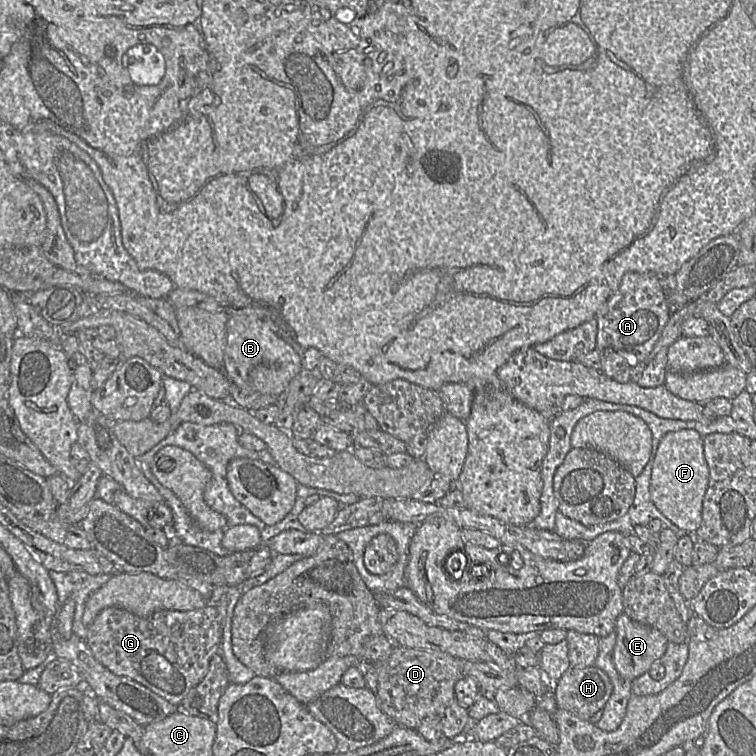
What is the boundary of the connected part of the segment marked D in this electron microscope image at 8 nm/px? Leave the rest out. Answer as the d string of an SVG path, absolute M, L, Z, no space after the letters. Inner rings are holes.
M393 645L393 650L390 656L383 662L379 662L376 664L373 664L374 668L377 671L378 676L378 690L376 692L377 700L378 700L378 706L380 709L389 716L397 725L416 730L420 723L427 717L436 715L441 716L443 711L454 701L455 699L455 693L454 693L454 686L455 683L464 677L463 675L463 663L467 660L461 660L459 658L453 657L449 654L442 653L442 652L434 652L434 651L426 651L426 650L417 650L417 649L411 649L411 648L405 648L398 645Z

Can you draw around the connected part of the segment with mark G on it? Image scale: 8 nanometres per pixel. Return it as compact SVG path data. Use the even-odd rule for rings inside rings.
M112 606L103 609L87 628L86 642L94 658L112 673L130 678L179 706L189 691L204 679L212 657L220 654L223 630L215 607L206 606L193 611L161 610L149 617L138 617L123 608Z

